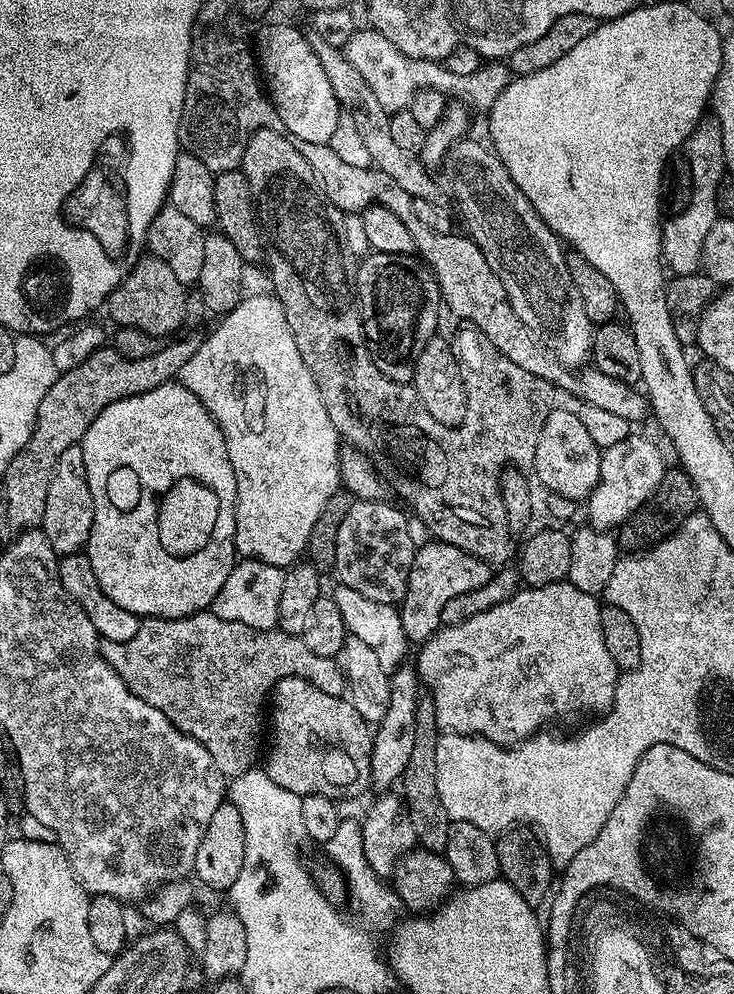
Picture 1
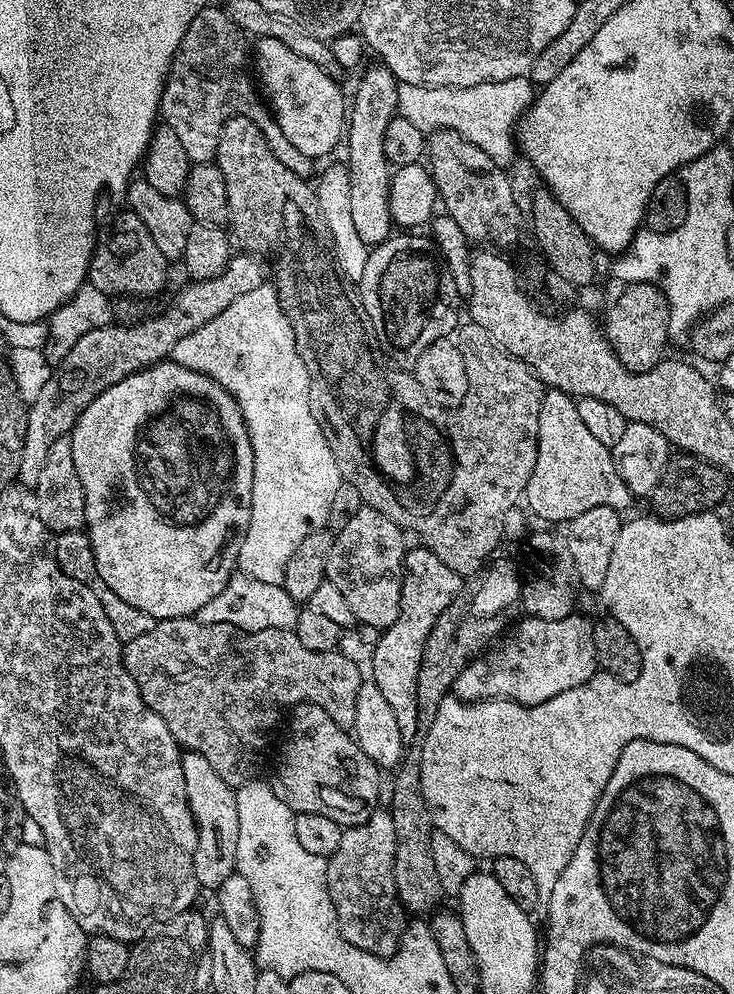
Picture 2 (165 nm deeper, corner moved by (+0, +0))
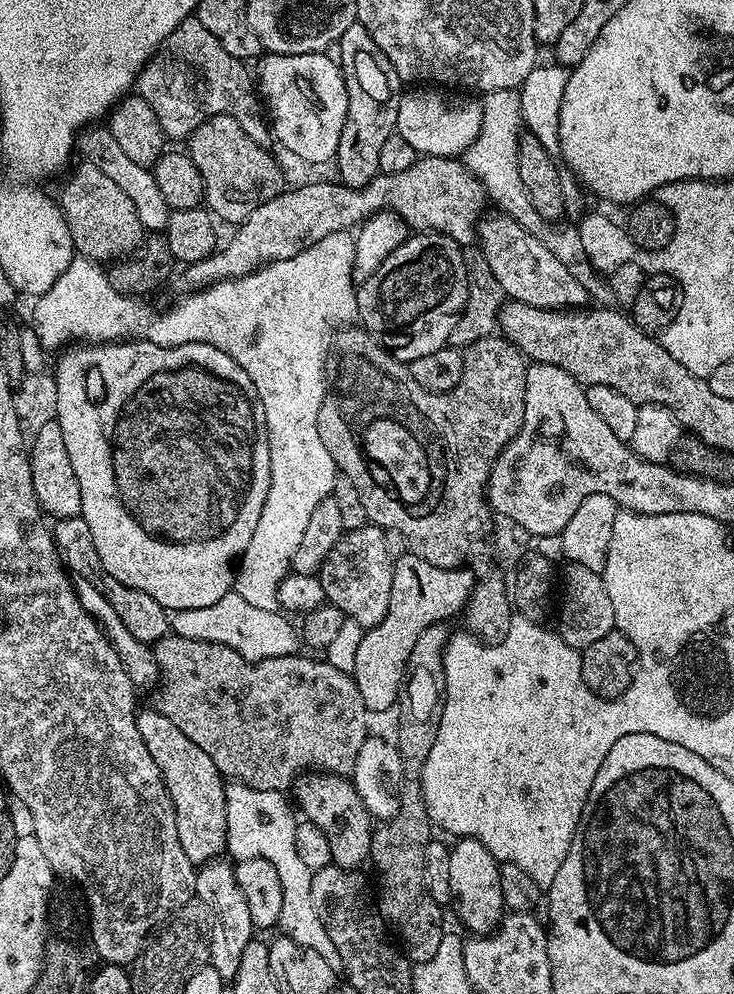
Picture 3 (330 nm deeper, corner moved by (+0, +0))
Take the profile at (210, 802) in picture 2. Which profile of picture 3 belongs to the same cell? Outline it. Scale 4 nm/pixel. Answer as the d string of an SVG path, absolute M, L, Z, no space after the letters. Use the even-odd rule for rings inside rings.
M148 706L148 709L137 711L136 725L138 734L142 736L142 742L146 744L146 750L150 752L150 758L156 760L158 770L164 779L166 790L170 794L170 802L174 806L174 822L178 826L178 842L182 842L182 851L186 858L194 865L209 864L211 860L217 859L227 849L226 842L226 794L224 793L226 781L220 775L218 766L214 761L200 749L166 714L156 711L155 707Z

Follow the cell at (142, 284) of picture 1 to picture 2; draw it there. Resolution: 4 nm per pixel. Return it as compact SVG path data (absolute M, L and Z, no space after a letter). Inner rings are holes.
M124 210L116 220L116 228L99 233L96 249L92 251L92 261L88 267L87 283L102 290L102 294L109 298L149 298L148 296L163 290L168 268L170 261L162 254L162 250L158 250L150 230L146 230L146 222L142 222L138 214Z

